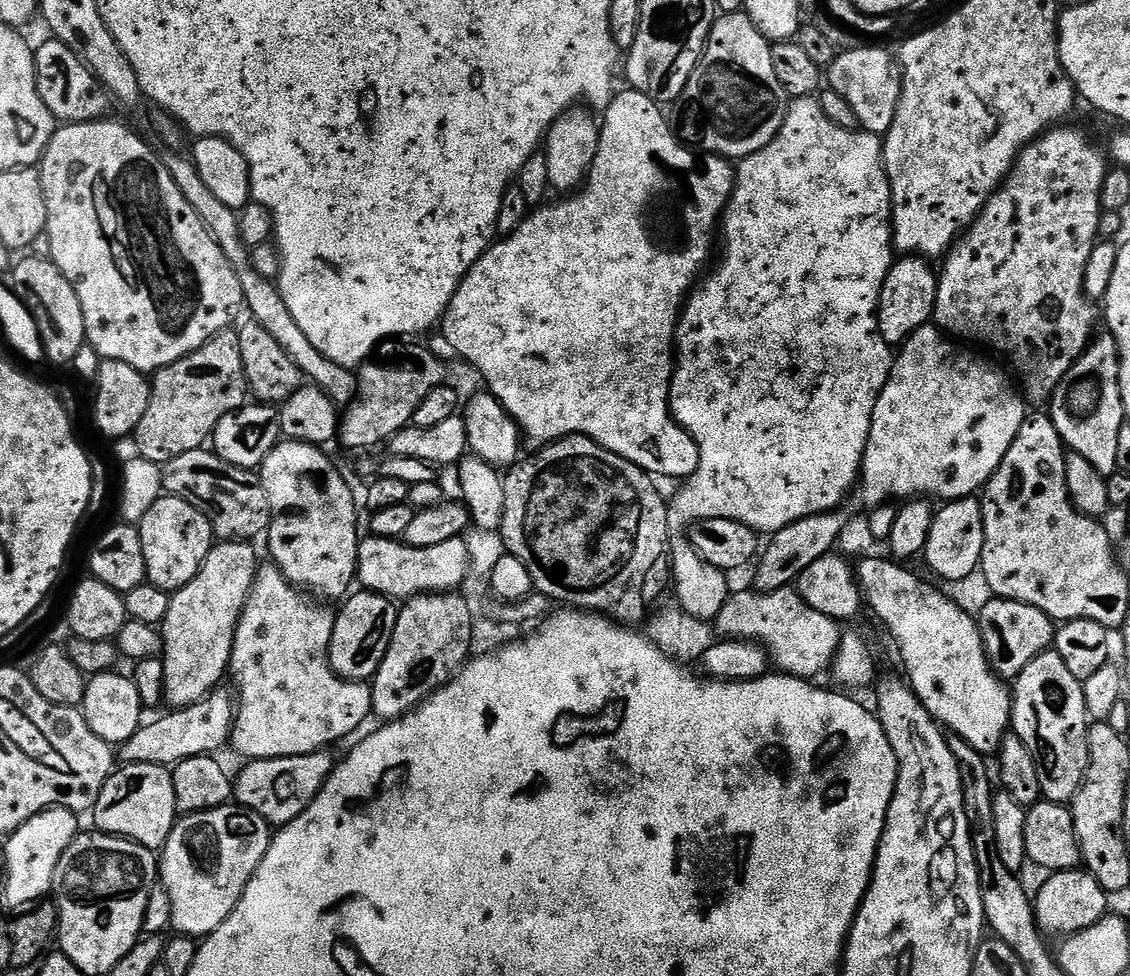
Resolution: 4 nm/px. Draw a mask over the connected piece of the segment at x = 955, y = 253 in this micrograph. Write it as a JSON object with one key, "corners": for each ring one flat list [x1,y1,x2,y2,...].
{"corners":[[1052,126,1049,127,1048,131,1044,133,1042,136,1036,137,1035,140,1032,141,1031,144,1026,145,1025,148,1020,152,1020,157,1016,159,1014,162,1014,166,1008,171,1008,177,1004,180,1003,185,997,188,995,194,993,196,988,197,988,201,986,202,986,206,981,210,976,216,976,221,972,223,971,226,957,239,956,243,952,245,951,248,948,249,946,255,943,257,942,263,944,263,944,269,939,269,938,272,938,283,936,285,936,310,934,313,934,320,937,325,949,337,959,338,961,341,964,340,973,340,976,344,989,344,990,347,993,348,994,351,997,352,1000,356,1005,356,1006,359,1012,363,1012,368,1016,372,1020,372,1020,384,1019,387,1022,389,1023,395,1027,397,1029,401,1032,400,1044,400,1047,401,1049,397,1051,397,1052,392,1056,388,1056,384,1059,380,1062,379,1064,375,1068,373,1068,371,1074,366,1074,362,1076,359,1084,353,1084,351,1088,348,1090,341,1093,339,1094,331,1092,332,1092,327,1095,326,1096,320,1098,324,1098,312,1094,309,1093,301,1089,300,1087,294,1084,293,1084,271,1086,270,1086,262,1090,262,1090,254,1094,250,1094,246,1098,243,1098,237,1100,234,1100,218,1102,215,1102,209,1100,207,1100,199,1102,198,1102,182,1106,178,1106,174,1108,173,1108,169,1110,167,1109,157,1106,155,1105,149,1104,152,1099,148,1098,145,1092,144,1092,140,1087,136,1086,133,1083,132,1080,128,1064,128,1068,126]]}

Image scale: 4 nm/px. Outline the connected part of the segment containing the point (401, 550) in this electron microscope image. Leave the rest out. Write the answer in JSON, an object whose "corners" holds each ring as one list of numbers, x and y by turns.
{"corners":[[368,534,358,546,356,580,359,587,395,602,407,602,413,596,451,593,465,583,469,573,467,546,460,538,438,542,438,546,415,548,399,539,387,540]]}

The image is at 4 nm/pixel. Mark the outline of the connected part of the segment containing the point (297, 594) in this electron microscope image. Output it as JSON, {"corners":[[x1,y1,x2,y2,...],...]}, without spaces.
{"corners":[[265,562,257,567,256,580,252,583,234,634,230,665,230,680,232,676,236,683,234,692,238,697,230,744,248,760,290,758,323,752,331,749,331,744,358,731,364,719,372,716,371,687,364,682,342,680,332,672,328,651,334,616,315,603,319,604,301,589,289,584,275,564]]}

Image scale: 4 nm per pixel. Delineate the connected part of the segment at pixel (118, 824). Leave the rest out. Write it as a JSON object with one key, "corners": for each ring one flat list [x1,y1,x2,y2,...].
{"corners":[[124,764,117,767,102,786,102,794,98,794,98,802,90,816,96,819,95,827,109,836,122,836,153,850,163,849,178,819,171,771,163,764]]}

